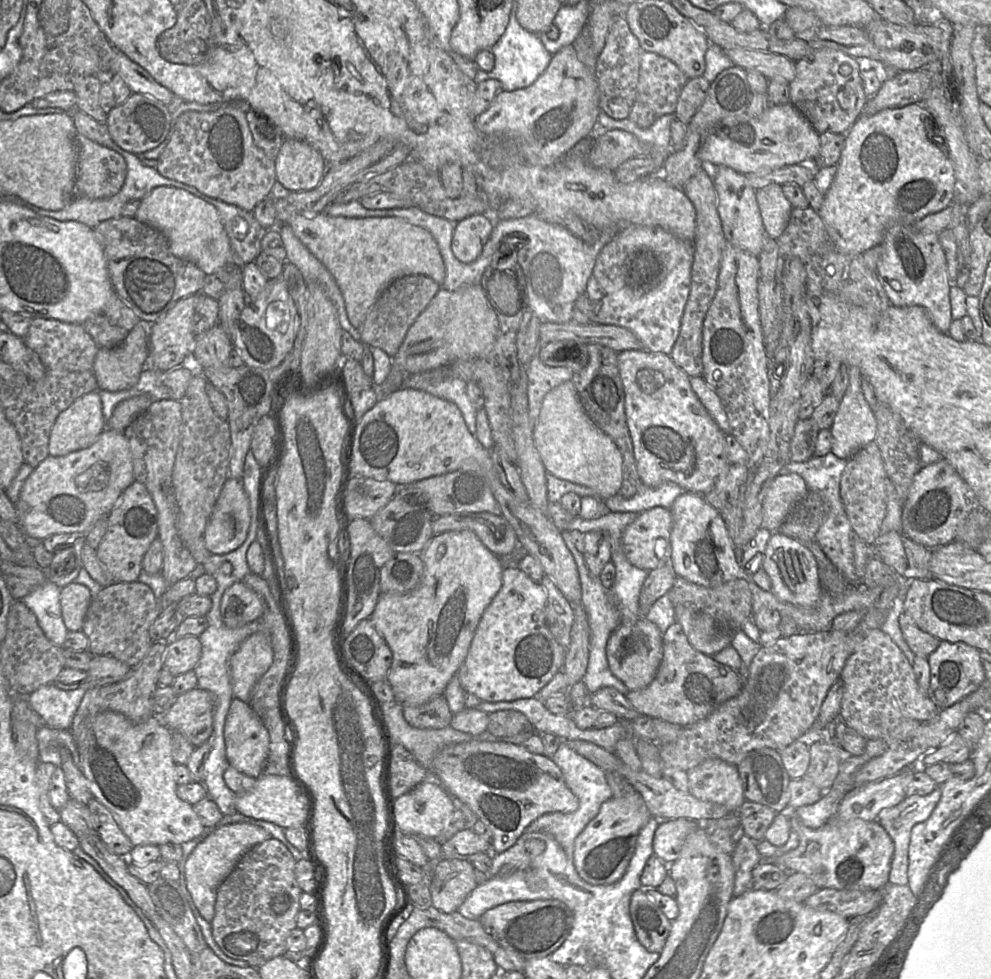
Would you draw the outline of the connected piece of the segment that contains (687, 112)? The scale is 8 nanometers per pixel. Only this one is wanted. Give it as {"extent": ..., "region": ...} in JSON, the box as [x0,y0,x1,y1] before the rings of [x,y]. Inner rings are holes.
{"extent":[674,77,710,124],"region":[[[703,77],[689,79],[679,95],[674,116],[676,120],[689,124],[705,100],[710,83]]]}

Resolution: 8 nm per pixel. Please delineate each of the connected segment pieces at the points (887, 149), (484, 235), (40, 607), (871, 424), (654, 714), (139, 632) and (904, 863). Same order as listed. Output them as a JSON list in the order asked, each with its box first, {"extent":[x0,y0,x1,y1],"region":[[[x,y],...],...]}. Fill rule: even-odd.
[{"extent":[817,103,956,272],"region":[[[922,103],[884,109],[874,115],[861,115],[845,134],[846,141],[837,163],[832,185],[817,211],[837,249],[844,254],[863,254],[864,264],[877,272],[880,246],[887,230],[896,225],[913,226],[924,217],[947,208],[956,196],[954,167],[948,154],[928,135],[923,119],[932,114]]]},{"extent":[452,215,494,264],"region":[[[473,215],[455,224],[452,251],[464,264],[471,264],[481,255],[494,228],[491,216]]]},{"extent":[21,581,67,647],"region":[[[46,581],[21,600],[36,616],[44,635],[56,646],[63,647],[67,633],[61,606],[61,588]]]},{"extent":[830,366,877,460],"region":[[[857,366],[847,367],[849,386],[830,428],[831,451],[846,460],[873,441],[877,432],[876,419],[862,391],[861,372]]]},{"extent":[626,621,743,725],"region":[[[675,621],[662,635],[663,658],[653,681],[646,687],[631,690],[626,695],[628,701],[641,715],[680,725],[692,725],[715,711],[722,703],[737,696],[743,686],[743,679],[736,670],[721,664],[698,650],[688,641],[682,626]]]},{"extent":[76,568,159,667],"region":[[[81,568],[76,583],[86,586],[92,595],[82,631],[89,639],[88,651],[93,656],[111,656],[130,667],[137,665],[148,653],[153,641],[149,628],[159,615],[158,600],[151,589],[138,581],[101,586]]]},{"extent":[878,786,941,885],"region":[[[941,786],[923,796],[905,797],[897,805],[882,809],[878,823],[894,843],[894,853],[889,872],[889,883],[907,885],[908,848],[912,828],[929,818],[941,797]]]}]

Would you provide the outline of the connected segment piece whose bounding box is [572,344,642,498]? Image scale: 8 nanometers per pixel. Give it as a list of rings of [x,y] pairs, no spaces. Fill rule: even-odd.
[[[587,344],[587,351],[588,364],[573,374],[572,382],[590,419],[614,441],[620,450],[623,458],[623,479],[617,494],[630,498],[637,493],[642,483],[636,468],[632,439],[627,425],[625,394],[618,367],[618,352],[600,344]]]

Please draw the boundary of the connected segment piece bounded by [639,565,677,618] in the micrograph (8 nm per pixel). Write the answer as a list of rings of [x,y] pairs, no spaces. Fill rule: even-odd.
[[[663,565],[648,572],[639,595],[640,618],[646,617],[656,600],[668,594],[676,577],[671,565]]]

